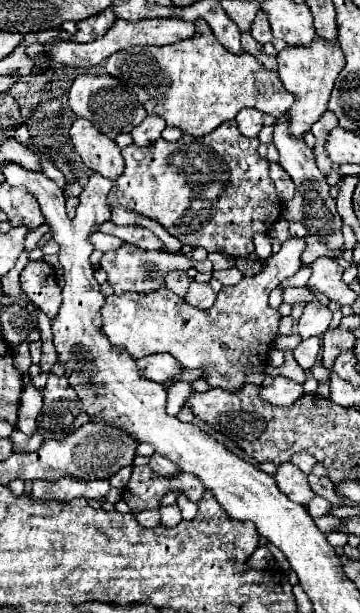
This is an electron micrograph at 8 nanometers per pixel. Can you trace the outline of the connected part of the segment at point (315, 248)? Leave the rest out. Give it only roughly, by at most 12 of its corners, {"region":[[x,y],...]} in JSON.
{"region":[[306,236],[302,264],[310,266],[320,256],[340,258],[342,250],[330,250],[314,236]]}

